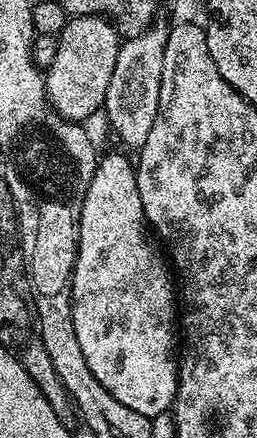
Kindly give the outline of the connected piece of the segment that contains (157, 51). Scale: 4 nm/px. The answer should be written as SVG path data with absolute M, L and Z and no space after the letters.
M153 23L140 36L125 39L118 50L118 62L114 62L114 74L110 74L110 90L106 90L103 111L108 115L111 131L132 150L139 150L154 127L154 118L158 118L158 94L162 94L162 62L166 54L166 38L169 25Z

